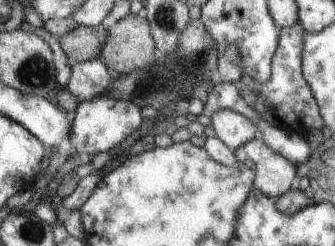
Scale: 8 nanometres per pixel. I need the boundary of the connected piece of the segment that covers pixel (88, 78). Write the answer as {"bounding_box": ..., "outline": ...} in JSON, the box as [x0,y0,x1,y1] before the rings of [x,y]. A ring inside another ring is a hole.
{"bounding_box":[69,58,112,100],"outline":[[[103,58],[79,62],[72,67],[72,77],[70,79],[69,90],[79,96],[79,100],[93,100],[97,96],[109,92],[112,87],[112,78],[109,76],[108,65]]]}

